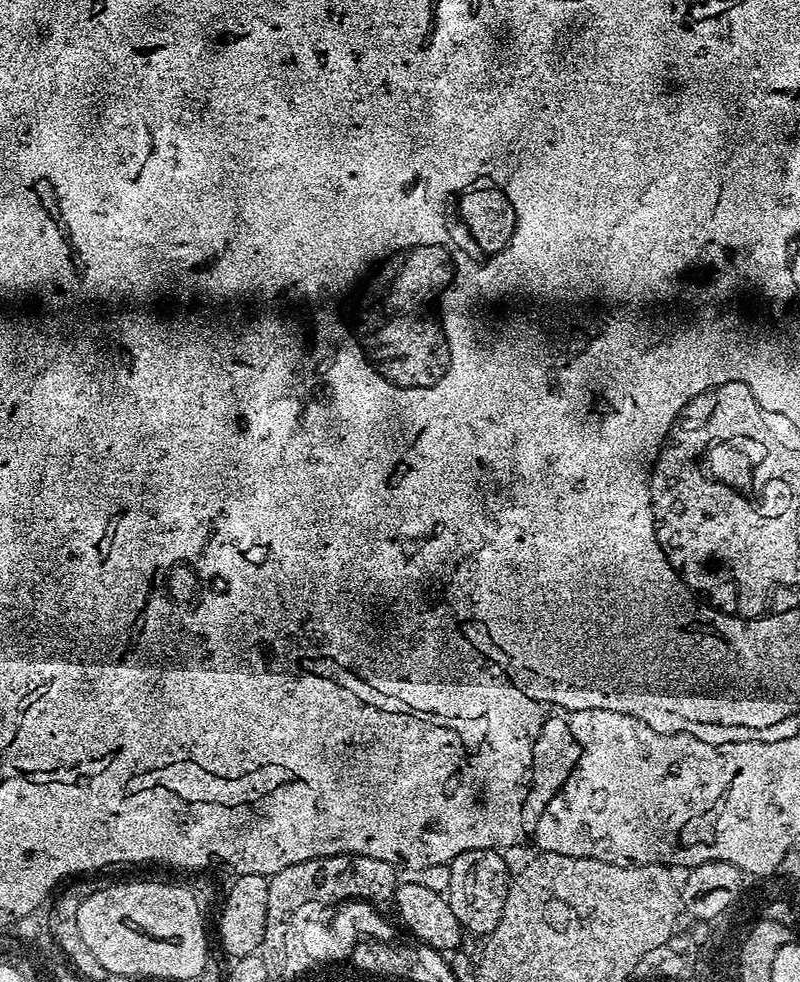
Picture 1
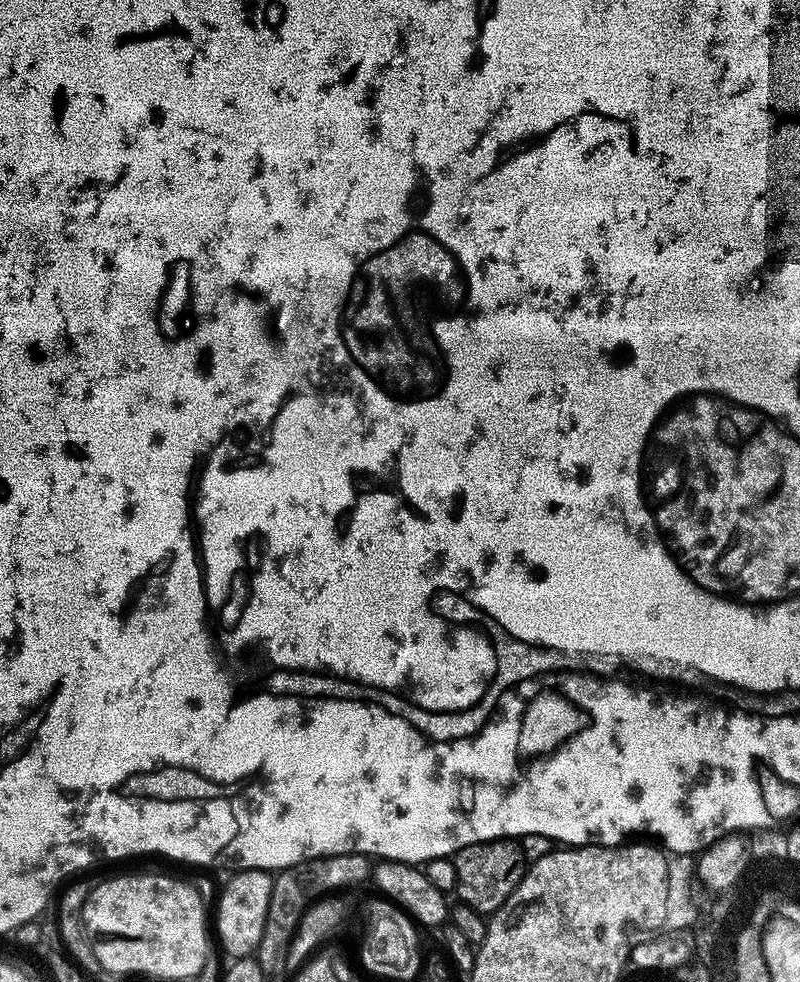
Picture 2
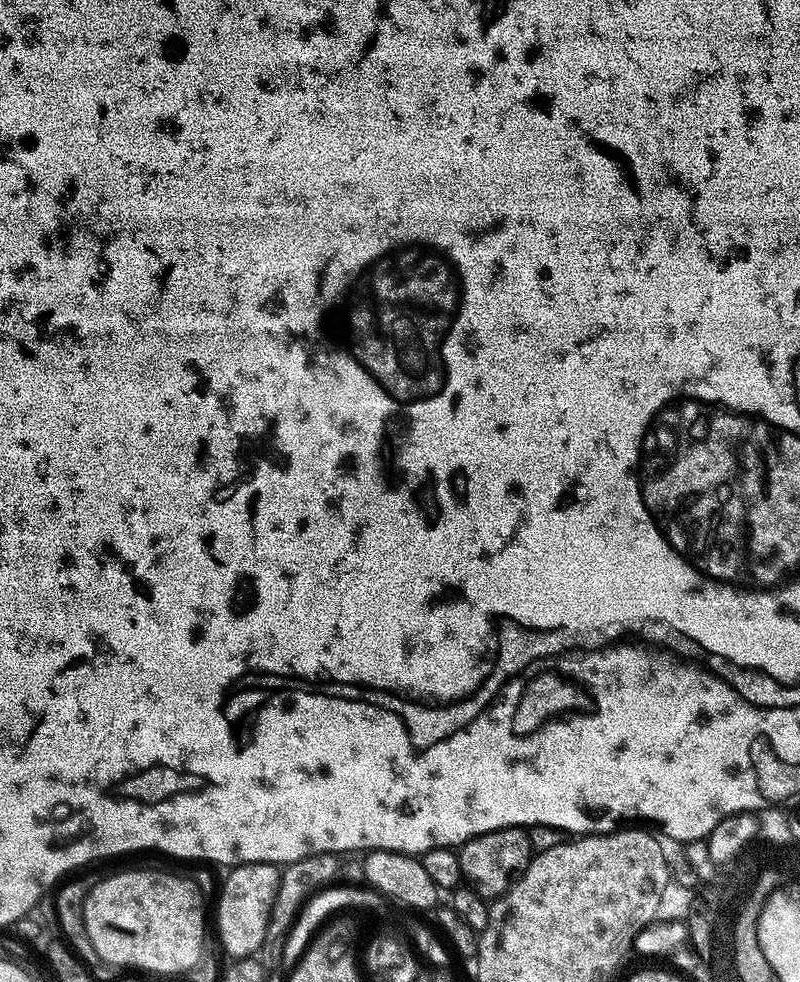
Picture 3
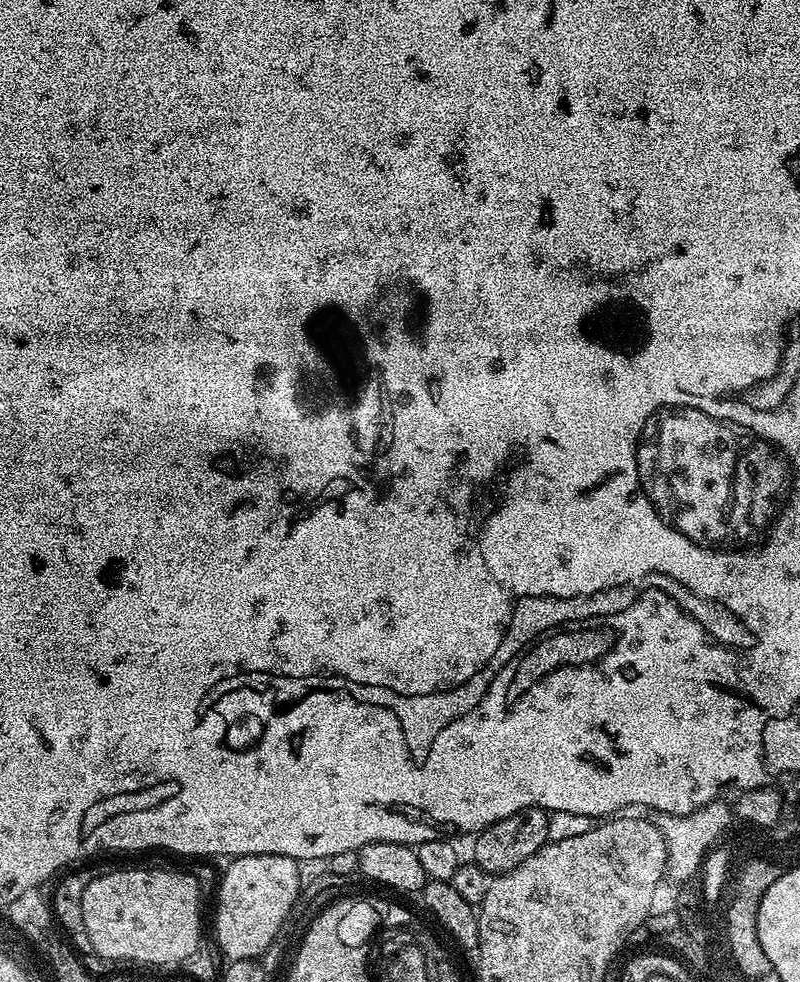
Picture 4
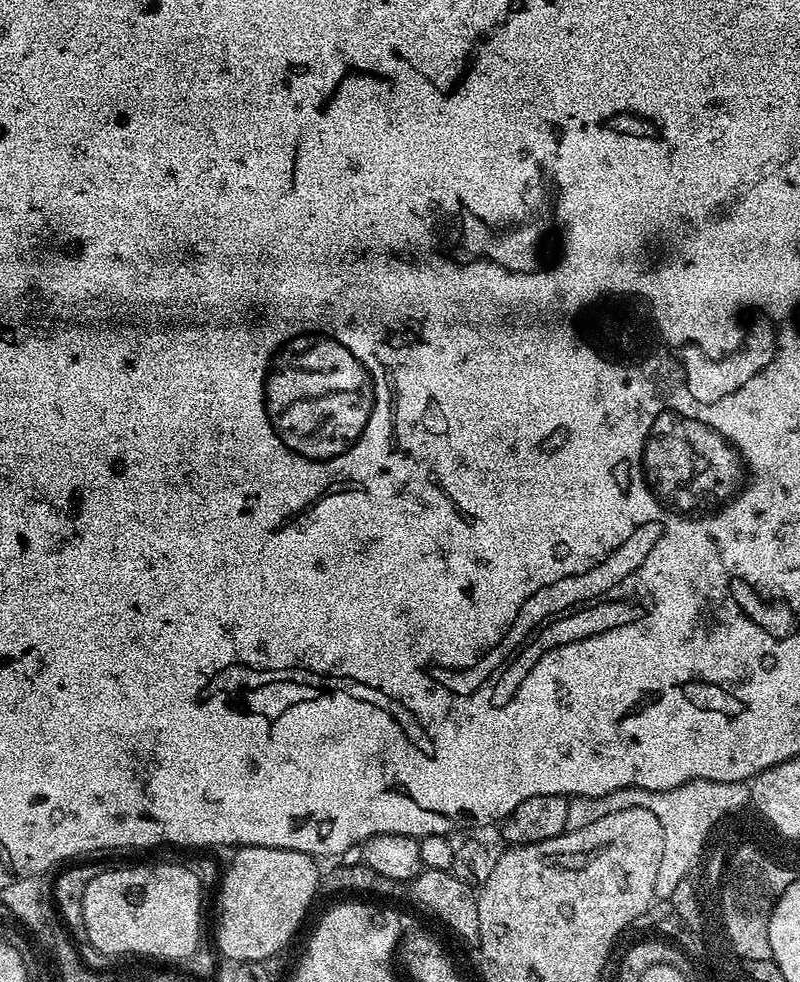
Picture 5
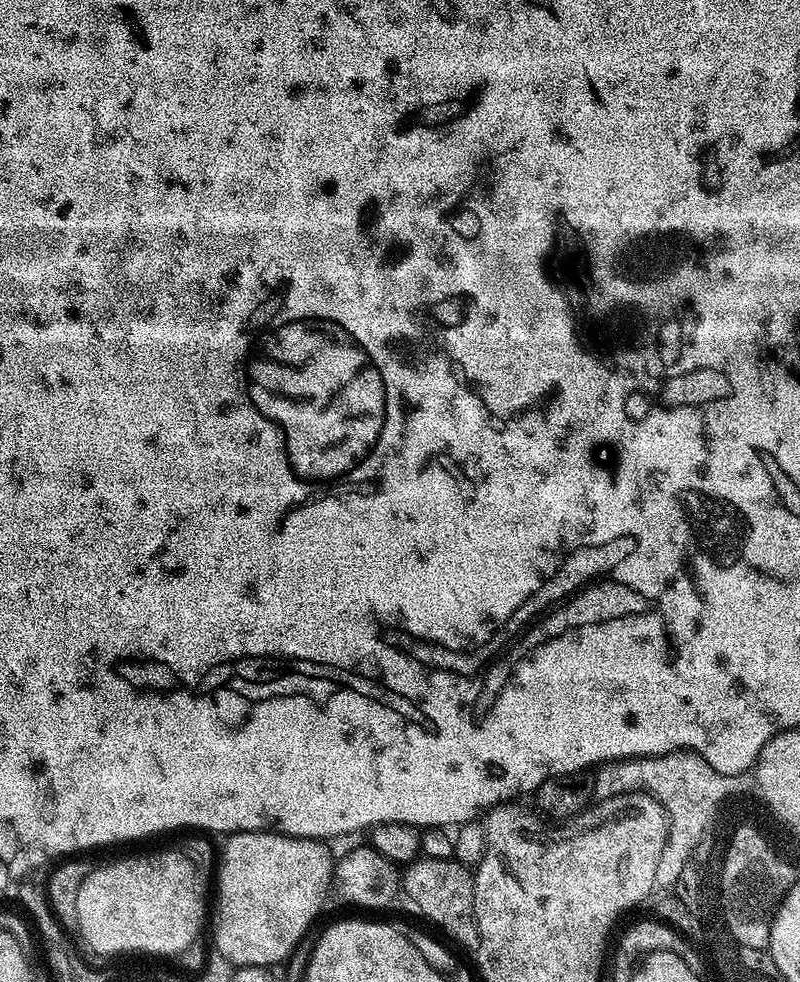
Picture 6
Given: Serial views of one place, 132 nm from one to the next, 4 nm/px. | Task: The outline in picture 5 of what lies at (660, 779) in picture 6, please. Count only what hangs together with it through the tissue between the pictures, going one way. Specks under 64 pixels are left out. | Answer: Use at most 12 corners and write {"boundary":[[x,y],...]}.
{"boundary":[[693,780],[569,799],[566,826],[645,808],[668,832],[657,897],[688,876],[709,824],[744,782]]}

